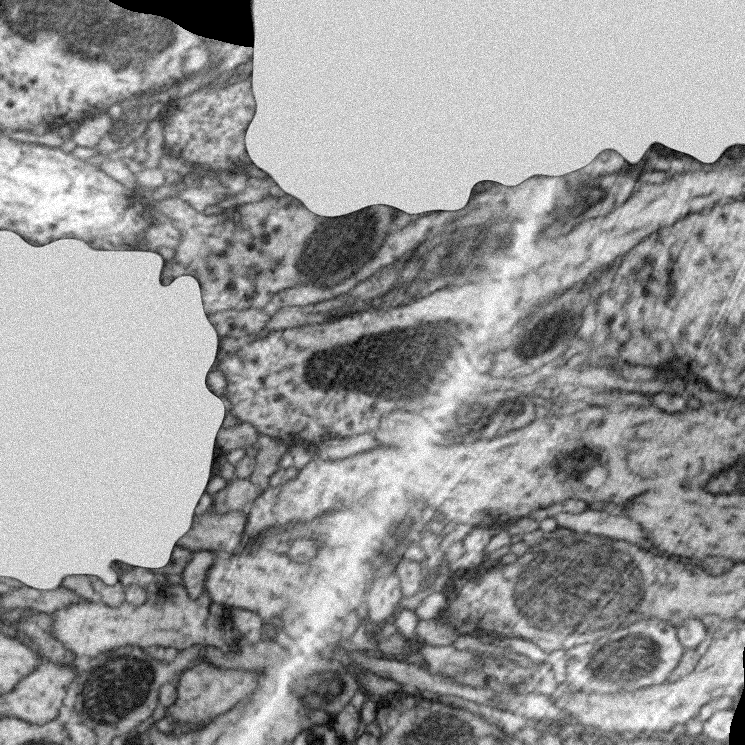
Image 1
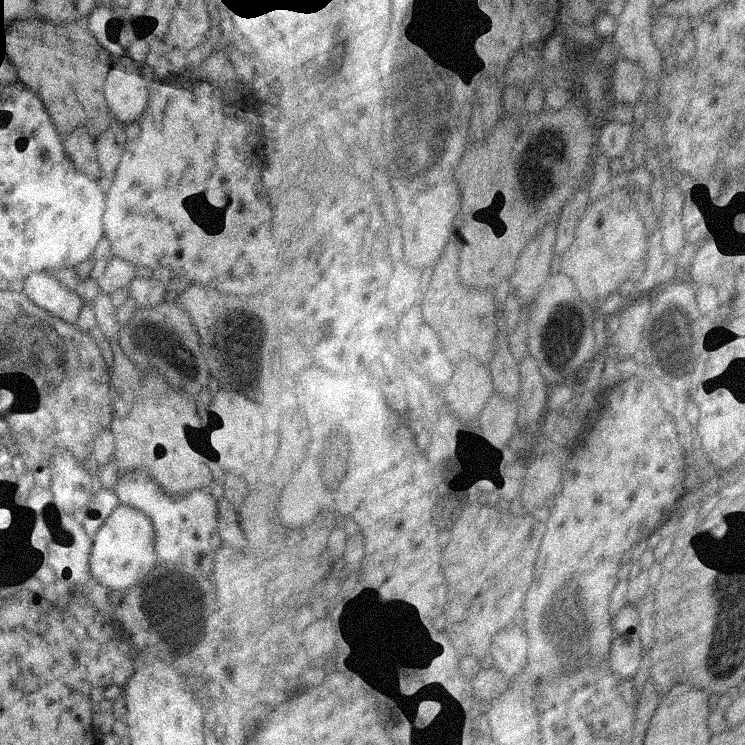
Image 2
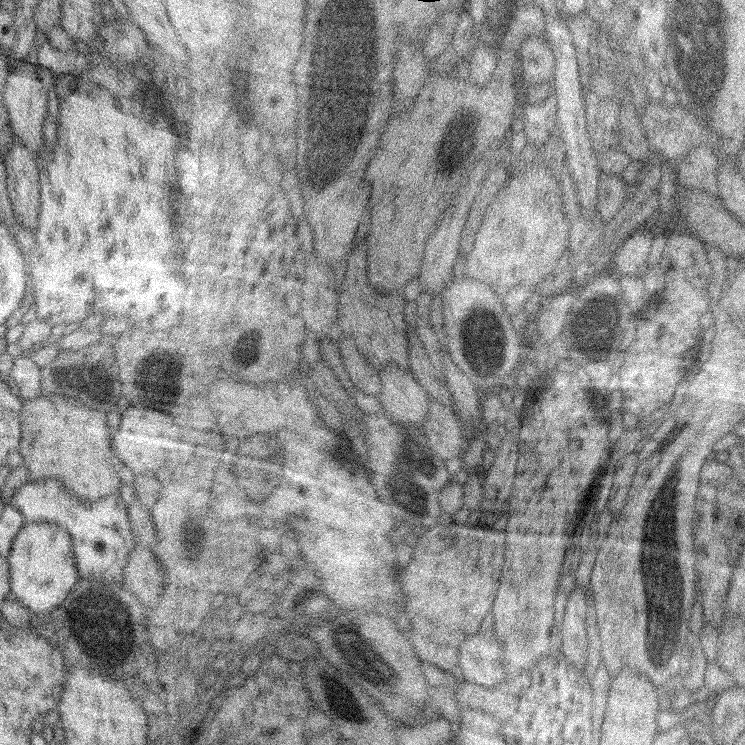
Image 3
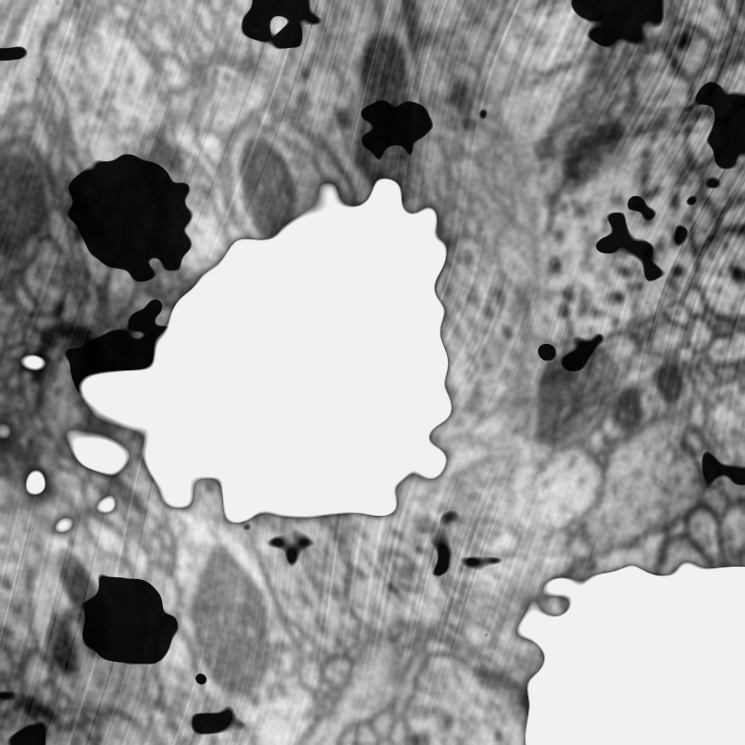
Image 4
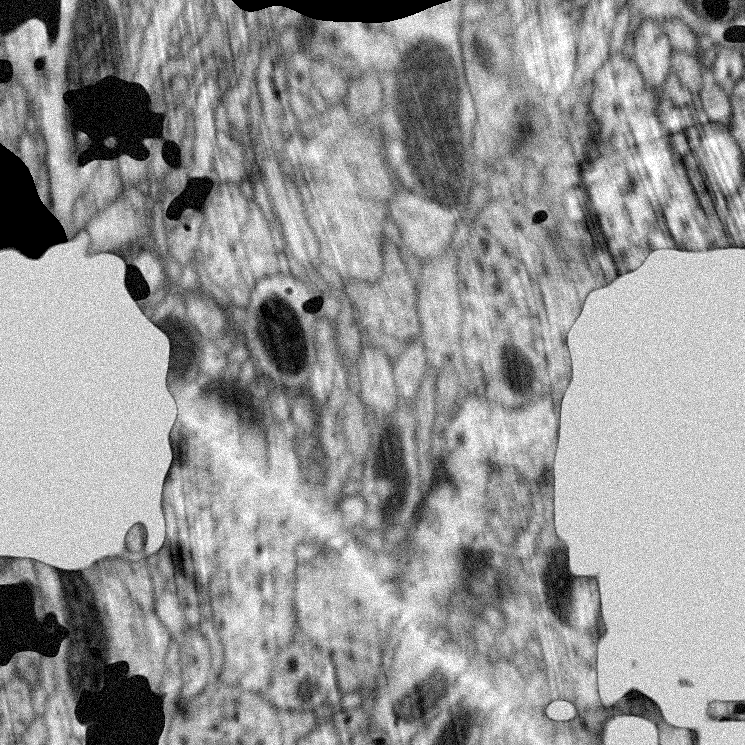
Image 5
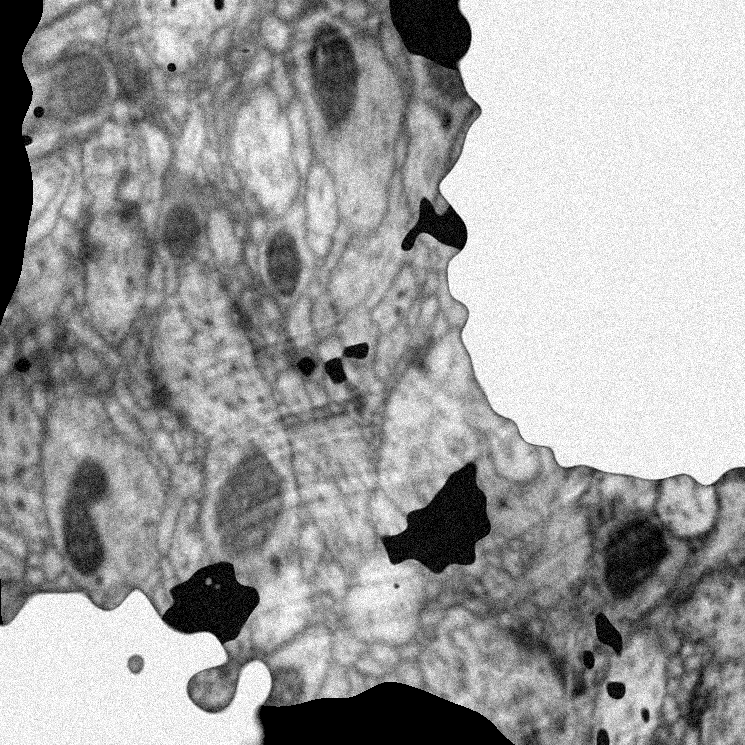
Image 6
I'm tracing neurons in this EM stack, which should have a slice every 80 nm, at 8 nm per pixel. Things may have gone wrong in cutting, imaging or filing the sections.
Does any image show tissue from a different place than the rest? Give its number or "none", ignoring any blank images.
1

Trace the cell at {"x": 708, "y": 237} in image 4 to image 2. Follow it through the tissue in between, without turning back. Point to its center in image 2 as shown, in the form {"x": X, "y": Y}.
{"x": 108, "y": 145}

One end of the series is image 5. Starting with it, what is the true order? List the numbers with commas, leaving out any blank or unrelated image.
5, 3, 2, 6, 4

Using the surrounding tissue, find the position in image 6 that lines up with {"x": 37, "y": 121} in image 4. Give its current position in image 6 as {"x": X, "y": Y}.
{"x": 103, "y": 21}

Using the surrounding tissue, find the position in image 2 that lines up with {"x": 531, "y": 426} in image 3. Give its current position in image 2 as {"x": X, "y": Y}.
{"x": 591, "y": 428}

